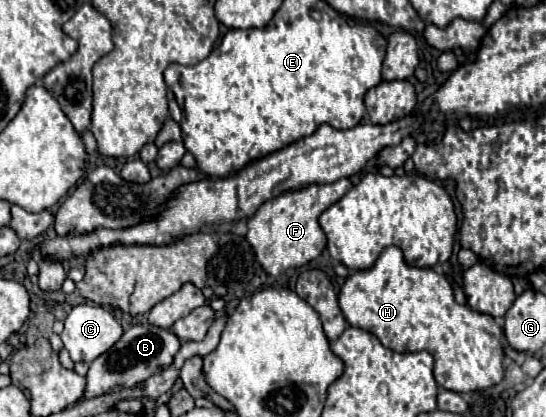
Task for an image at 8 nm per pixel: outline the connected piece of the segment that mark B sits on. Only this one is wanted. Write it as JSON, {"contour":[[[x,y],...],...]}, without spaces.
{"contour":[[[150,324],[132,326],[130,330],[126,330],[122,334],[122,338],[106,354],[98,356],[92,362],[88,376],[86,376],[88,386],[86,386],[84,396],[94,398],[94,396],[100,396],[106,392],[120,390],[120,388],[134,388],[134,386],[142,384],[144,380],[148,380],[150,376],[158,374],[160,370],[168,368],[174,362],[174,356],[178,350],[180,350],[180,340],[170,330],[150,326]]]}

